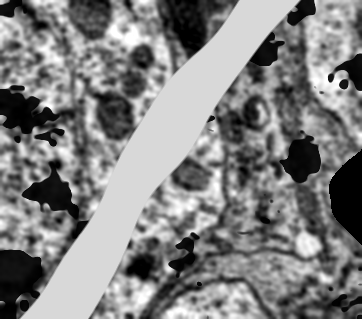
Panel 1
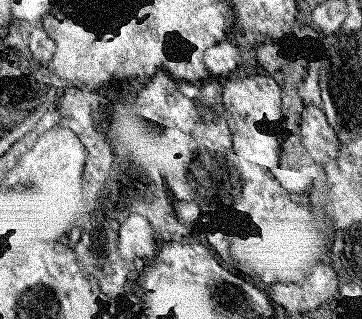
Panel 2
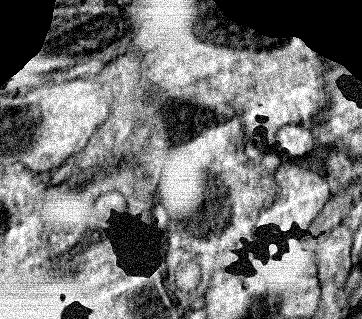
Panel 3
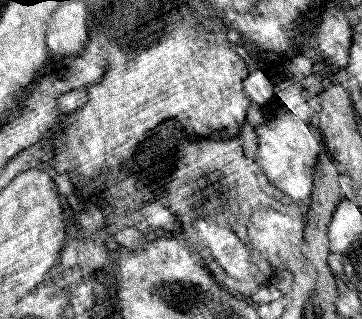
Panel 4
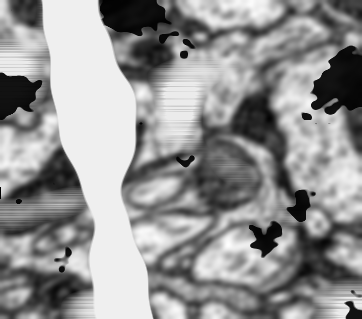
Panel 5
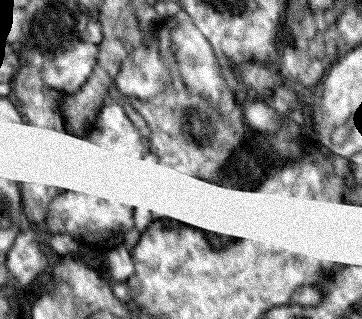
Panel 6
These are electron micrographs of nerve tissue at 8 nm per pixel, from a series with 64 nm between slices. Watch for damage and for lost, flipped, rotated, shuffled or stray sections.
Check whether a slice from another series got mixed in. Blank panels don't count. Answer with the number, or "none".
1

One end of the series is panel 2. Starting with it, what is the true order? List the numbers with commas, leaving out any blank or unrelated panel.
2, 3, 5, 4, 6

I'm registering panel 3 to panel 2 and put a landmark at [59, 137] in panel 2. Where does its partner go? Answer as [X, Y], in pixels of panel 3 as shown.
[96, 89]

